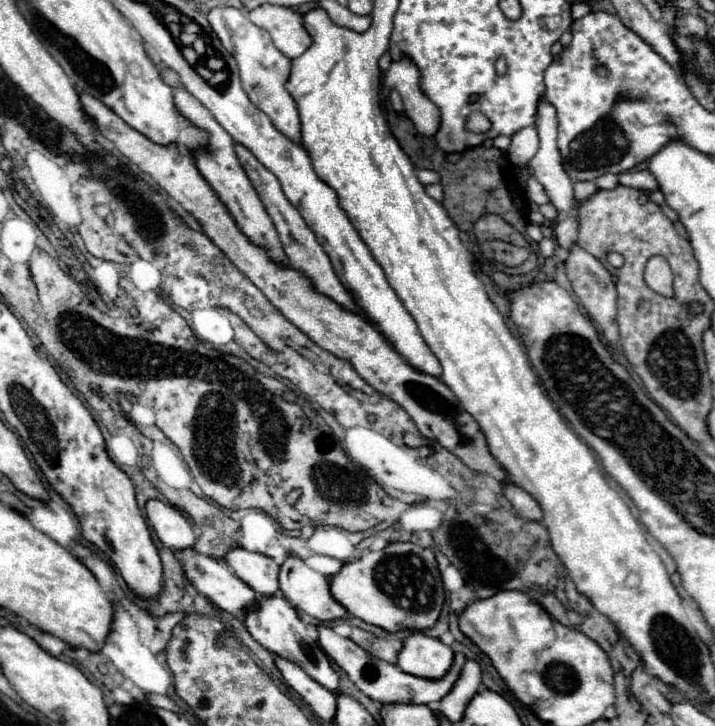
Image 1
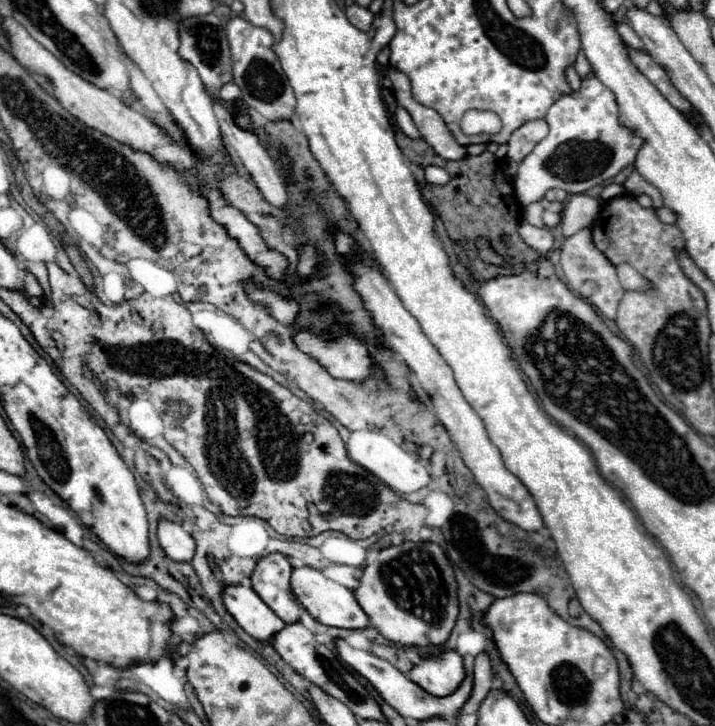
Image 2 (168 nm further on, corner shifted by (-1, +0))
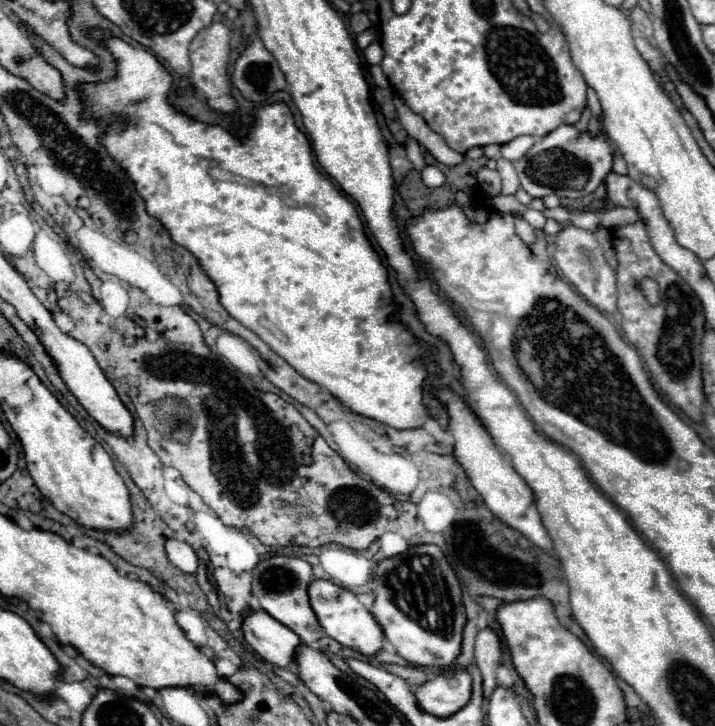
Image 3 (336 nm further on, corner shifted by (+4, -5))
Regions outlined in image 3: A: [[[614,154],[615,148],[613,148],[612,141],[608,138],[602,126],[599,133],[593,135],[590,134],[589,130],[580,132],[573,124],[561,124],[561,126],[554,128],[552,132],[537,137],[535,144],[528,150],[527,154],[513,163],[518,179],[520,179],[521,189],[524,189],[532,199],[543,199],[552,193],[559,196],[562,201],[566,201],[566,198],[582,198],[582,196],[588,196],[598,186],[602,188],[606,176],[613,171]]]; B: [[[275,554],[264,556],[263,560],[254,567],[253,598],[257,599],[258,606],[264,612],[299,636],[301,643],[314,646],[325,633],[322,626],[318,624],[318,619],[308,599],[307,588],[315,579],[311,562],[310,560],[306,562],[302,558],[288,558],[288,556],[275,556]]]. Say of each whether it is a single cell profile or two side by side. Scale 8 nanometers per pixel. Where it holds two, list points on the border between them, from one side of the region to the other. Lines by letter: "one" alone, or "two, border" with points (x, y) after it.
A: one
B: one

